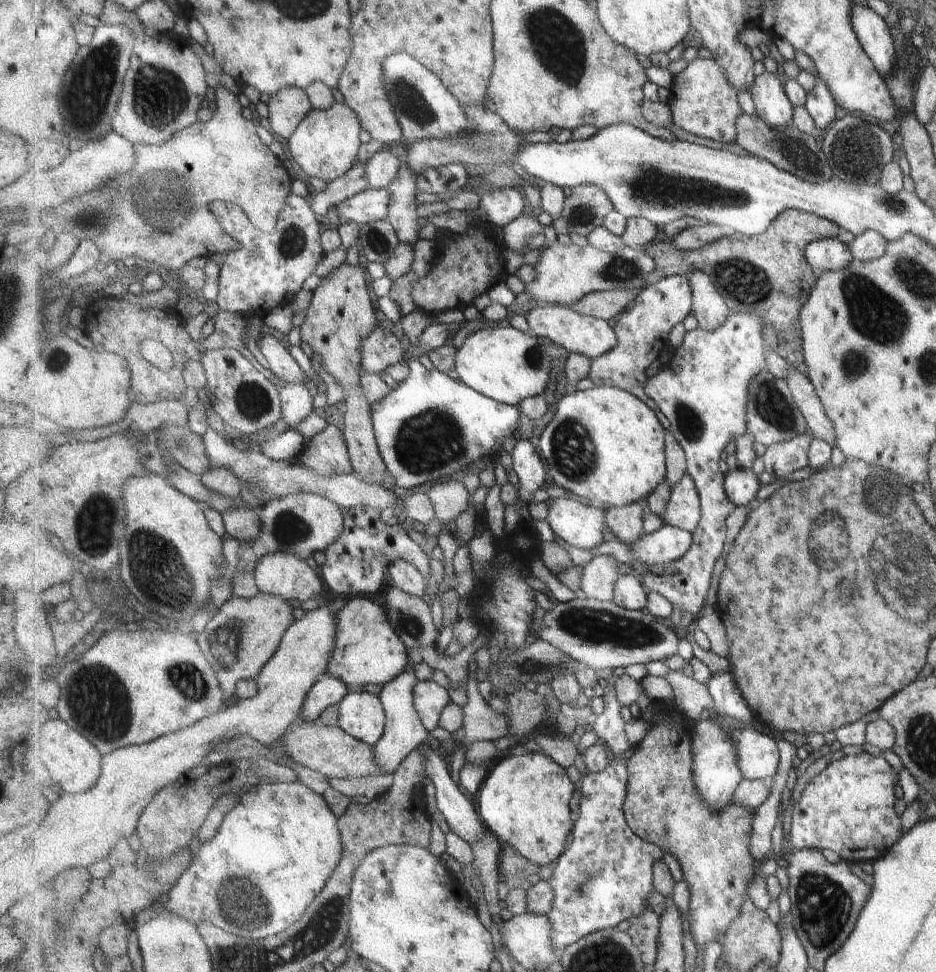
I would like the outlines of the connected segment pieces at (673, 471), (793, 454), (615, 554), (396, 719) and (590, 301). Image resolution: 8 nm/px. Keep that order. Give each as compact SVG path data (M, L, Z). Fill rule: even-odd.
M657 406L657 408L653 408L652 410L657 414L657 418L659 418L661 424L665 427L666 480L671 484L671 489L673 489L675 488L675 484L679 484L683 480L683 476L688 474L687 458L681 444L679 444L677 438L671 433L671 424L661 411L661 408Z
M809 430L804 435L796 436L790 441L768 447L762 457L765 470L773 476L786 479L795 471L806 469L810 466L808 454L813 438Z
M663 524L654 533L646 534L635 545L620 542L604 542L590 552L593 557L611 556L624 565L633 562L643 563L647 566L674 562L683 558L691 550L694 534L678 527Z
M410 665L403 674L395 678L390 684L385 685L380 692L380 700L386 713L386 728L383 738L373 746L377 762L383 774L395 774L397 768L415 751L428 744L431 740L429 732L423 726L413 698L413 688L417 684L417 676L413 665Z
M601 292L584 295L577 304L569 308L581 316L595 317L602 320L613 320L624 312L640 292Z

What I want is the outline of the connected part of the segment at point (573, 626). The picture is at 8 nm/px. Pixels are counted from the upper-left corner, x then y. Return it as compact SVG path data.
M576 599L569 603L552 604L552 609L544 614L545 630L541 641L557 646L561 652L583 663L593 670L605 668L617 670L632 664L666 662L677 655L679 636L672 630L672 625L651 614L641 614L622 608L614 601L595 599Z

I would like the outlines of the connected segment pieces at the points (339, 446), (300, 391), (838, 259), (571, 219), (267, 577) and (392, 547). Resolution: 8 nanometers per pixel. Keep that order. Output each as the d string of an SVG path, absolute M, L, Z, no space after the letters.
M328 425L321 434L305 439L303 454L298 456L301 462L317 470L319 474L353 473L348 444L344 432L337 426Z
M287 383L284 386L275 386L282 402L282 419L289 424L290 429L297 428L301 420L313 413L314 397L304 385Z
M831 238L812 242L805 251L817 274L842 269L853 260L845 243Z
M584 184L575 187L571 196L566 198L560 219L568 220L570 233L588 237L603 227L606 216L615 210L615 205L604 188L596 184Z
M289 553L267 555L254 574L259 592L307 601L323 594L323 582L308 560Z
M371 506L345 511L344 526L345 530L341 534L340 540L331 544L327 548L327 552L324 552L326 561L320 570L325 583L337 596L342 596L347 600L353 596L359 596L359 594L377 594L385 584L389 564L397 556L405 558L421 572L421 576L425 580L425 594L422 597L429 606L432 605L436 596L441 595L437 588L432 594L427 592L428 582L431 578L430 557L417 542L413 542L409 538L409 534L405 532L403 526L397 524L387 526L381 520L381 512Z

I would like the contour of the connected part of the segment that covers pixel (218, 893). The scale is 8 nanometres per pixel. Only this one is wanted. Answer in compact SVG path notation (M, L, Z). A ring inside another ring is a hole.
M301 782L262 783L241 795L236 806L224 816L211 840L200 844L189 869L169 892L169 898L134 918L134 928L143 926L165 912L175 912L195 926L211 922L221 930L249 940L263 940L280 934L301 921L309 906L324 891L329 878L343 858L338 818L322 794Z

